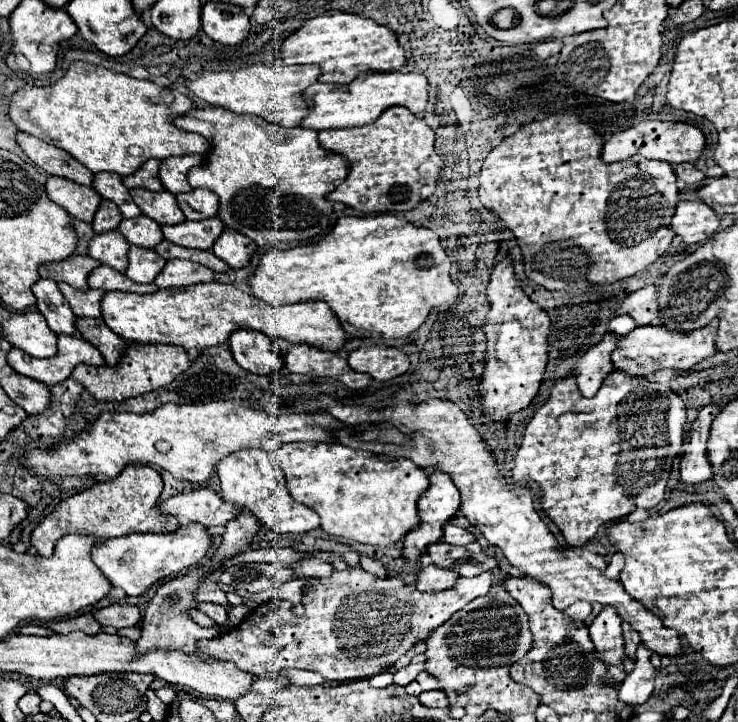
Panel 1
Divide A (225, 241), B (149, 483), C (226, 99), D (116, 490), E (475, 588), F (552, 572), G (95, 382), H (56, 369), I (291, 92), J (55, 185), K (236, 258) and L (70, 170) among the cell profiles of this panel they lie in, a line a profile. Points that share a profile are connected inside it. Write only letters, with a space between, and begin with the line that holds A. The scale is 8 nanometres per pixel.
A K
B D
C I
E
F
G
H
J
L

